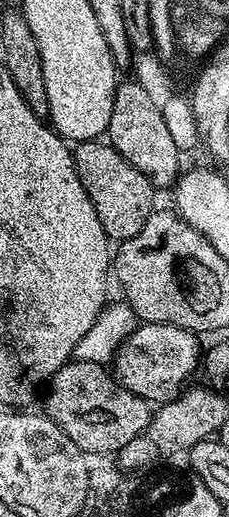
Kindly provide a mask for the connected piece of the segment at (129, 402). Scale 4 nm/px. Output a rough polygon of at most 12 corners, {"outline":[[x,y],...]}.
{"outline":[[103,364],[51,377],[45,414],[87,456],[145,431],[151,400]]}

